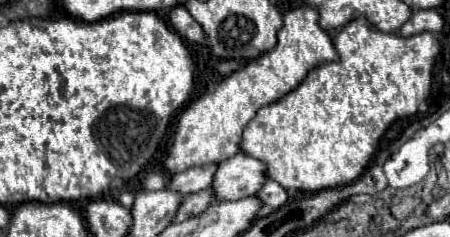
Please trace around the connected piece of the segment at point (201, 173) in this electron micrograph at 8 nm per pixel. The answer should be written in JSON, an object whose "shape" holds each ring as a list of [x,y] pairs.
{"shape":[[[205,165],[205,167],[191,167],[183,173],[177,173],[171,177],[171,181],[167,183],[167,187],[171,191],[177,191],[181,195],[189,195],[189,193],[197,193],[201,189],[209,189],[211,187],[211,177],[215,173],[217,165]]]}

